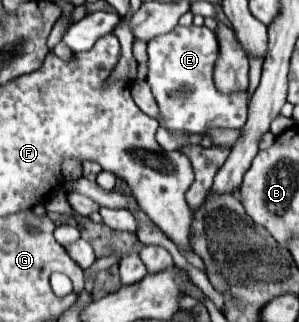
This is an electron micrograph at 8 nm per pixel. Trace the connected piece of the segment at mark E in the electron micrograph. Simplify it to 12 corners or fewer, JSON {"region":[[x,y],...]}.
{"region":[[177,27],[149,47],[161,125],[243,127],[248,93],[215,89],[217,35]]}

